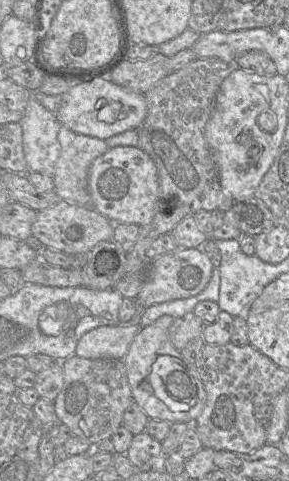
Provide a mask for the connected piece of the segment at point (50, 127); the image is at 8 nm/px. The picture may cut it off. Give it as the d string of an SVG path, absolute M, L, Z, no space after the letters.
M32 92L20 121L23 152L29 172L54 176L61 145L58 133L61 123L56 113L41 105Z

